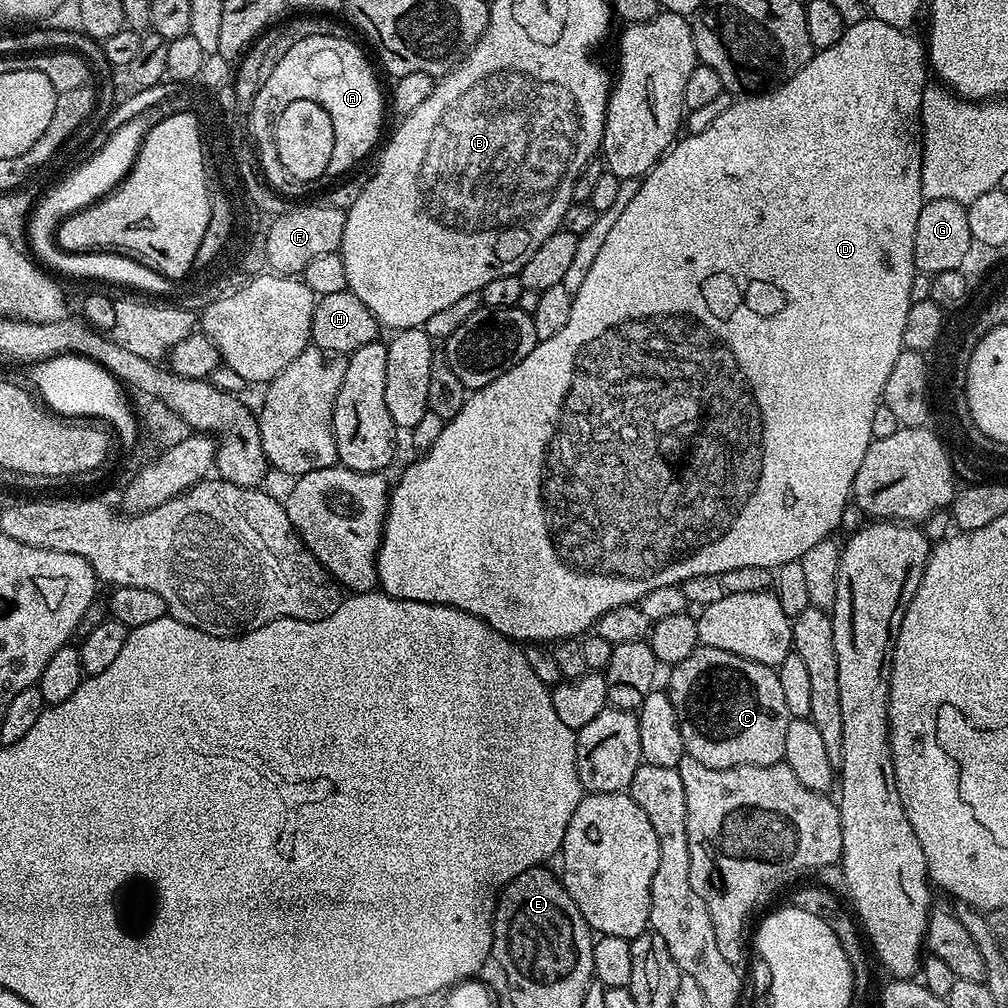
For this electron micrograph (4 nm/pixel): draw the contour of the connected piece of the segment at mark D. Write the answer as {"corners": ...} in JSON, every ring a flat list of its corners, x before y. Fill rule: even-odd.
{"corners":[[865,18,865,19,862,19,862,20,860,20,860,21,859,21,859,22,858,22,858,23,856,23,856,24,848,24,848,25,847,25,847,27,845,27,845,29,844,29,844,33,843,33,843,34,842,34,842,38,838,38,838,42,834,42,834,46,830,46,830,47,829,47,829,48,822,48,822,49,819,49,819,51,817,51,817,52,816,52,816,53,815,53,815,55,813,55,813,57,812,57,812,59,811,59,811,60,808,60,808,61,807,61,807,62,806,62,806,66,802,66,802,70,798,70,798,74,794,74,794,78,790,78,790,79,789,79,789,80,787,80,787,81,786,81,786,82,785,82,785,83,784,83,784,84,780,84,780,85,779,85,779,86,777,86,777,87,776,87,776,88,774,88,774,89,772,89,772,91,771,91,771,92,762,92,762,93,759,93,759,94,752,94,752,95,749,95,749,96,748,96,748,97,747,97,747,98,740,98,740,99,737,99,737,100,736,100,736,101,735,101,735,102,733,102,733,104,732,104,732,105,731,105,731,106,730,106,730,110,726,110,726,114,722,114,722,115,721,115,721,116,720,116,720,117,718,117,718,119,717,119,717,120,715,120,715,122,710,122,710,126,706,126,706,130,702,130,702,131,701,131,701,132,693,132,693,133,691,133,691,134,688,134,688,135,685,135,685,136,684,136,684,137,683,137,683,138,680,138,680,139,677,139,677,141,676,141,676,143,675,143,675,144,673,144,673,145,672,145,672,147,671,147,671,148,669,148,669,149,668,149,668,151,667,151,667,152,665,152,665,153,664,153,664,157,663,157,663,158,662,158,662,159,660,159,660,161,659,161,659,162,657,162,657,163,656,163,656,164,655,164,655,166,654,166,654,167,653,167,653,168,652,168,652,171,651,171,651,172,649,172,649,173,648,173,648,175,647,175,647,176,645,176,645,177,643,177,643,179,641,179,641,180,640,180,640,189,639,189,639,190,638,190,638,194,634,194,634,198,630,198,630,206,626,206,626,210,622,210,622,215,621,215,621,216,620,216,620,217,618,217,618,222,614,222,614,227,613,227,613,228,612,228,612,229,611,229,611,230,610,230,610,234,609,234,609,236,607,236,607,238,606,238,606,242,602,242,602,246,601,246,601,247,600,247,600,248,599,248,599,249,598,249,598,255,597,255,597,256,596,256,596,257,595,257,595,258,594,258,594,263,592,263,592,265,590,265,590,270,589,270,589,271,588,271,588,272,587,272,587,274,586,274,586,278,585,278,585,280,583,280,583,282,582,282,582,286,578,286,578,290,577,290,577,291,576,291,576,292,575,292,575,293,574,293,574,295,573,295,573,298,572,298,572,309,571,309,571,310,570,310,570,322,566,322,566,326,562,326,562,330,558,330,558,334,554,334,554,338,546,338,546,339,545,339,545,340,542,340,542,341,539,341,539,342,537,342,537,343,536,343,536,345,535,345,535,346,534,346,534,350,530,350,530,354,526,354,526,358,522,358,522,362,518,362,518,366,514,366,514,367,513,367,513,368,511,368,511,369,510,369,510,370,506,370,506,371,505,371,505,372,504,372,504,373,502,373,502,374,501,374,501,375,500,375,500,376,499,376,499,377,498,377,498,378,494,378,494,382,490,382,490,383,489,383,489,384,487,384,487,386,485,386,485,387,484,387,484,388,478,388,478,389,475,389,475,391,473,391,473,392,472,392,472,393,471,393,471,395,469,395,469,396,468,396,468,397,467,397,467,399,465,399,465,401,464,401,464,405,463,405,463,406,462,406,462,410,461,410,461,411,460,411,460,412,459,412,459,413,458,413,458,415,457,415,457,416,456,416,456,417,455,417,455,418,454,418,454,419,453,419,453,420,449,420,449,421,447,421,447,423,445,423,445,426,444,426,444,429,443,429,443,430,442,430,442,434,438,434,438,442,434,442,434,446,430,446,430,447,429,447,429,448,427,448,427,450,426,450,426,451,425,451,425,452,424,452,424,453,423,453,423,455,421,455,421,456,424,456,424,457,422,457,422,458,421,458,421,460,416,460,416,461,414,461,414,462,413,462,413,464,412,464,412,465,410,465,410,466,409,466,409,468,408,468,408,469,406,469,406,470,405,470,405,472,404,472,404,473,402,473,402,474,401,474,401,476,400,476,400,481,398,481,398,482,397,482,397,484,396,484,396,481,395,481,395,483,393,483,393,484,392,484,392,485,391,485,391,488,390,488,390,495,389,495,389,497,388,497,388,513,387,513,387,514,386,514,386,518,385,518,385,519,384,519,384,534,383,534,383,536,381,536,381,537,380,537,380,549,379,549,379,550,378,550,378,554,377,554,377,555,376,555,376,578,377,578,377,581,378,581,378,584,379,584,379,587,380,587,380,588,381,588,381,589,382,589,382,591,384,591,384,593,386,593,386,594,387,594,387,595,388,595,388,596,393,596,393,597,394,597,394,598,398,598,398,599,399,599,399,600,409,600,409,601,410,601,410,602,426,602,426,603,427,603,427,604,445,604,445,605,446,605,446,606,450,606,450,607,451,607,451,608,457,608,457,609,458,609,458,610,462,610,462,611,463,611,463,612,465,612,465,613,466,613,466,614,474,614,474,615,475,615,475,616,477,616,477,617,478,617,478,619,479,619,479,620,481,620,481,621,482,621,482,622,486,622,486,623,487,623,487,624,489,624,489,625,490,625,490,627,492,627,492,628,493,628,493,629,494,629,494,630,498,630,498,634,502,634,502,635,503,635,503,636,504,636,504,637,506,637,506,638,507,638,507,640,511,640,511,641,513,641,513,642,548,642,548,641,544,641,544,640,552,640,552,641,551,641,551,642,559,642,559,641,562,641,562,640,570,640,570,639,573,639,573,638,580,638,580,637,583,637,583,636,584,636,584,635,585,635,585,633,587,633,587,632,588,632,588,631,589,631,589,629,591,629,591,628,592,628,592,627,593,627,593,625,595,625,595,623,596,623,596,621,598,621,598,620,600,620,600,619,601,619,601,618,602,618,602,614,606,614,606,613,607,613,607,612,609,612,609,611,610,611,610,610,614,610,614,609,615,609,615,608,617,608,617,607,618,607,618,606,626,606,626,605,627,605,627,604,636,604,636,603,637,603,637,602,639,602,639,600,641,600,641,598,643,598,643,596,645,596,645,595,646,595,646,594,650,594,650,590,658,590,658,586,670,586,670,585,671,585,671,584,678,584,678,585,682,585,682,584,683,584,683,583,684,583,684,581,686,581,686,580,688,580,688,579,690,579,690,578,697,578,697,577,698,577,698,576,699,576,699,575,714,575,714,576,716,576,716,577,720,577,720,576,721,576,721,574,723,574,723,572,725,572,725,571,726,571,726,570,738,570,738,566,762,566,762,567,763,567,763,568,771,568,771,569,773,569,773,570,776,570,776,569,779,569,779,567,780,567,780,565,781,565,781,564,785,564,785,563,786,563,786,562,794,562,794,561,795,561,795,560,799,560,799,559,800,559,800,557,802,557,802,556,803,556,803,554,805,554,805,552,806,552,806,550,809,550,809,548,810,548,810,547,812,547,812,546,815,546,815,545,817,545,817,544,818,544,818,542,822,542,822,541,823,541,823,540,824,540,824,539,826,539,826,538,828,538,828,537,831,537,831,536,832,536,832,535,833,535,833,533,834,533,834,532,832,532,832,531,834,531,834,530,835,530,835,528,836,528,836,527,837,527,837,528,838,528,838,529,839,529,839,528,840,528,840,527,841,527,841,525,843,525,843,522,844,522,844,510,845,510,845,508,847,508,847,507,849,507,849,504,850,504,850,497,851,497,851,496,852,496,852,483,853,483,853,482,854,482,854,478,855,478,855,477,856,477,856,475,857,475,857,474,858,474,858,466,862,466,862,457,864,457,864,456,865,456,865,454,866,454,866,450,867,450,867,449,868,449,868,445,869,445,869,444,871,444,871,443,872,443,872,441,873,441,873,439,872,439,872,431,871,431,871,430,870,430,870,421,871,421,871,420,872,420,872,419,873,419,873,418,874,418,874,410,875,410,875,409,876,409,876,407,878,407,878,406,879,406,879,404,880,404,880,403,881,403,881,402,882,402,882,397,883,397,883,394,884,394,884,387,885,387,885,386,886,386,886,378,890,378,890,369,891,369,891,368,893,368,893,366,894,366,894,362,895,362,895,361,896,361,896,359,897,359,897,358,898,358,898,354,899,354,899,353,900,353,900,352,901,352,901,350,902,350,902,349,903,349,903,348,904,348,904,339,903,339,903,338,902,338,902,330,906,330,906,314,907,314,907,313,908,313,908,311,909,311,909,310,910,310,910,306,911,306,911,305,912,305,912,295,911,295,911,294,910,294,910,286,911,286,911,285,912,285,912,283,913,283,913,282,914,282,914,278,915,278,915,277,916,277,916,275,918,275,918,273,917,273,917,271,916,271,916,263,915,263,915,262,914,262,914,230,915,230,915,229,916,229,916,227,917,227,917,226,918,226,918,214,919,214,919,213,920,213,920,211,921,211,921,210,922,210,922,206,923,206,923,205,924,205,924,202,925,202,925,199,924,199,924,195,923,195,923,194,922,194,922,150,923,150,923,149,924,149,924,137,923,137,923,135,922,135,922,129,921,129,921,126,920,126,920,107,921,107,921,106,922,106,922,94,923,94,923,93,924,93,924,90,925,90,925,88,927,88,927,87,929,87,929,84,930,84,930,65,929,65,929,62,928,62,928,53,927,53,927,51,926,51,926,44,925,44,925,41,924,41,924,40,923,40,923,39,921,39,921,37,920,37,920,40,919,40,919,38,918,38,918,37,916,37,916,36,911,36,911,35,912,35,912,34,913,34,913,33,912,33,912,32,911,32,911,31,908,31,908,30,905,30,905,29,903,29,903,28,895,28,895,27,894,27,894,26,890,26,890,25,889,25,889,24,887,24,887,23,886,23,886,22,882,22,882,21,881,21,881,20,873,20,873,19,871,19,871,18]]}

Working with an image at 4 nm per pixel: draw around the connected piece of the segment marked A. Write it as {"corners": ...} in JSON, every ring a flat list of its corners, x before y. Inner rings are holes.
{"corners":[[304,36,301,40,300,37,293,39,286,54,282,54,278,66,274,66,270,78,266,78,262,94,257,94,253,102,256,110,250,110,249,114,254,114,254,118,258,114,258,122,266,124,264,114,268,110,264,108,268,104,264,98,268,96,270,114,287,108,290,102,318,102,318,106,330,114,332,124,352,124,352,156,363,161,367,152,377,147,376,139,384,124,384,108,386,112,386,96,380,93,380,84,376,81,377,69,373,61,369,60,354,41,343,40,340,36]]}

